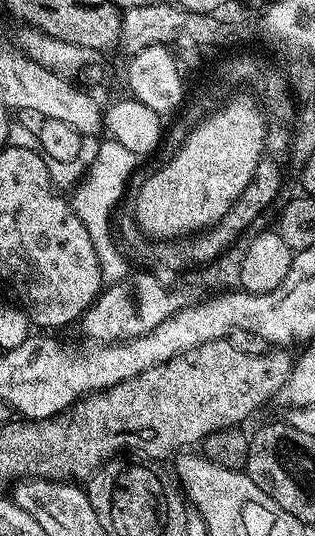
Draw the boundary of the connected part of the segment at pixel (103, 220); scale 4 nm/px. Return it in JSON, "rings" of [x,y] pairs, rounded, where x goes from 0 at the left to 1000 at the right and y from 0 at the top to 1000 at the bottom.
{"rings":[[[362,261],[337,263],[311,276],[295,304],[289,300],[279,304],[257,338],[229,356],[235,362],[232,369],[225,368],[225,382],[251,403],[263,425],[276,425],[276,440],[289,440],[289,455],[302,455],[330,524],[356,530],[378,526],[403,504],[400,491],[362,451],[356,414],[378,379],[400,364],[406,336],[441,310],[441,295],[384,267]]]}

